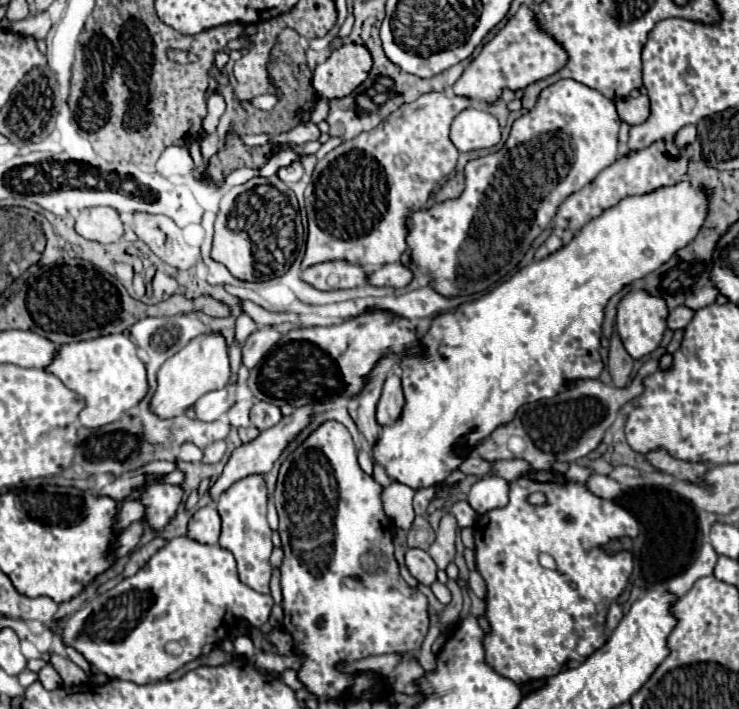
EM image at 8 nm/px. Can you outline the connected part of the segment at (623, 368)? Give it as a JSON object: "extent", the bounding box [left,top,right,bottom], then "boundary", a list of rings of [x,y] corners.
{"extent":[609,330,633,388],"boundary":[[[617,330],[611,334],[611,346],[609,346],[609,372],[613,378],[615,388],[625,388],[629,384],[629,376],[633,370],[633,358],[629,358],[629,352],[623,348],[621,338]]]}

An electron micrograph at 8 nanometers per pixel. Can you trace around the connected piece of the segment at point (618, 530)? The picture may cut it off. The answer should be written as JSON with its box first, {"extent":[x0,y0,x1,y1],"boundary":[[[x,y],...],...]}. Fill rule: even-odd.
{"extent":[475,472,639,684],"boundary":[[[527,472],[517,482],[511,482],[509,504],[505,508],[483,514],[475,526],[475,558],[477,570],[487,582],[487,618],[491,634],[485,636],[487,664],[499,674],[523,684],[527,680],[539,680],[555,676],[565,660],[585,660],[597,648],[607,642],[605,616],[611,602],[625,590],[631,570],[633,556],[627,550],[607,554],[601,546],[615,538],[637,536],[639,526],[631,512],[613,500],[603,500],[589,492],[581,482],[571,482],[563,474],[549,472]],[[531,492],[543,492],[547,502],[543,506],[531,506],[527,496]],[[539,554],[553,556],[557,570],[543,568]]]}

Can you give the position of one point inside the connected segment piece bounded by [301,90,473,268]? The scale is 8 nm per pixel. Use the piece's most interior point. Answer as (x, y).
(361, 193)

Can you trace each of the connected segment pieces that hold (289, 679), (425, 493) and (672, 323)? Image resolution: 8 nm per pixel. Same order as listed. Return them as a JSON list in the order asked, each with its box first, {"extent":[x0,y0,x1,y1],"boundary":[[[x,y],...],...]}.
[{"extent":[279,670,303,690],"boundary":[[[283,670],[281,674],[279,674],[279,678],[281,678],[281,682],[283,684],[287,684],[289,688],[293,688],[293,690],[299,690],[299,688],[303,688],[303,684],[297,680],[297,672],[295,670]]]},{"extent":[413,488,437,514],"boundary":[[[421,488],[417,490],[415,498],[413,498],[413,508],[415,508],[415,514],[427,514],[427,506],[431,502],[431,498],[437,494],[437,488]]]},{"extent":[667,306,695,330],"boundary":[[[677,306],[675,310],[671,310],[671,314],[669,314],[669,318],[667,318],[667,326],[669,326],[671,330],[685,328],[685,326],[691,322],[693,316],[695,316],[695,310],[689,310],[687,306]]]}]

